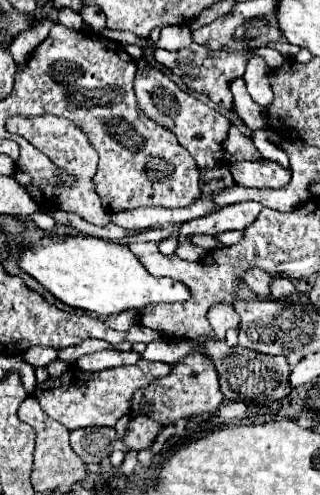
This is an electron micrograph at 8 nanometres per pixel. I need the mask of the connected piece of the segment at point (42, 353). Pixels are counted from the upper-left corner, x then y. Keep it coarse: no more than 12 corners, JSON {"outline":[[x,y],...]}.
{"outline":[[30,347],[22,353],[26,363],[44,367],[58,357],[56,347]]}

